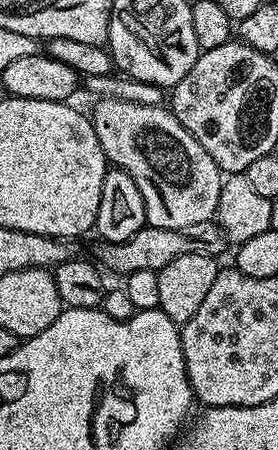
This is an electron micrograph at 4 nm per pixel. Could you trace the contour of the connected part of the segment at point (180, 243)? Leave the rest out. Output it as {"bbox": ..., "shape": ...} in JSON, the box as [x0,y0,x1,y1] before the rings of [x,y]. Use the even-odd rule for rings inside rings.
{"bbox":[91,220,226,275],"shape":[[[215,220],[207,221],[206,223],[194,223],[194,227],[182,227],[181,229],[154,227],[153,225],[145,224],[144,228],[139,229],[133,237],[125,241],[97,240],[95,244],[96,246],[93,247],[93,255],[91,254],[91,256],[105,270],[107,270],[106,268],[113,269],[114,272],[121,273],[121,275],[136,271],[158,271],[162,267],[166,267],[166,263],[171,263],[174,259],[178,259],[178,255],[201,253],[202,255],[219,258],[221,256],[220,252],[226,248],[224,232],[221,231]]]}

